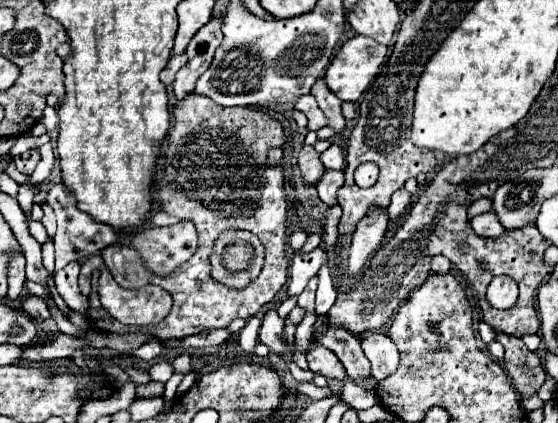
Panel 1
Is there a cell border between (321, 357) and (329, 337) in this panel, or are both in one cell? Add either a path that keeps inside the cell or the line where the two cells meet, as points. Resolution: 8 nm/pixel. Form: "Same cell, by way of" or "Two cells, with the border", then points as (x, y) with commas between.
Two cells, with the border (316, 343), (322, 344), (337, 355), (341, 364), (345, 367), (347, 380)

